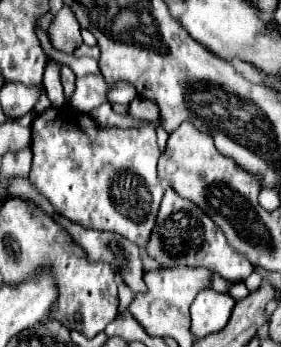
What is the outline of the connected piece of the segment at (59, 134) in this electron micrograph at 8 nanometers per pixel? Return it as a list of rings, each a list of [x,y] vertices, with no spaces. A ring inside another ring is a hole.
[[[49,107],[33,119],[31,151],[33,165],[29,181],[43,197],[51,201],[51,205],[63,217],[81,225],[93,225],[93,229],[109,229],[121,233],[139,247],[145,245],[163,197],[163,183],[157,177],[157,161],[161,157],[161,149],[157,147],[153,125],[141,129],[101,127],[87,113],[81,113],[73,107]]]

